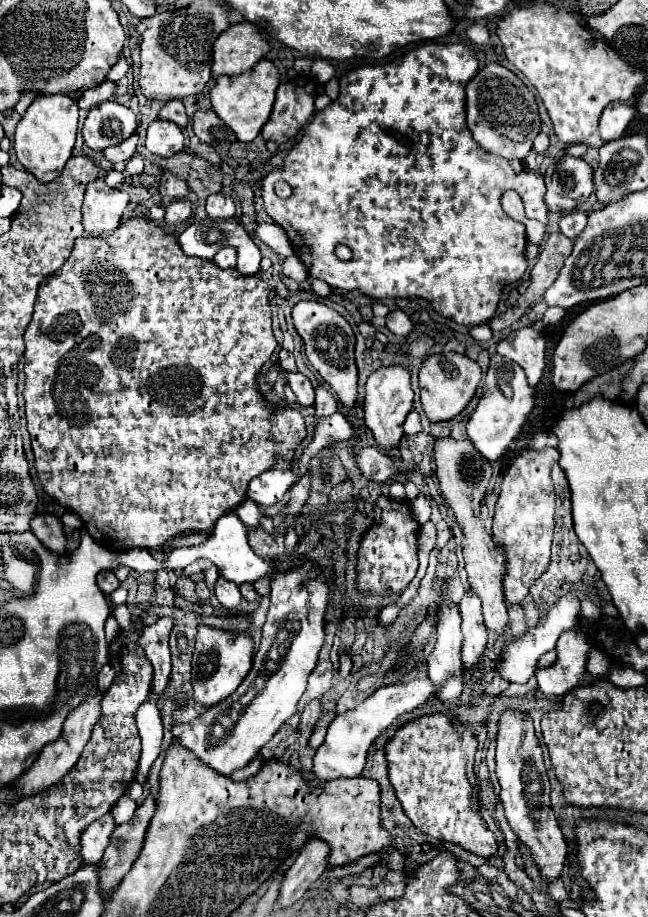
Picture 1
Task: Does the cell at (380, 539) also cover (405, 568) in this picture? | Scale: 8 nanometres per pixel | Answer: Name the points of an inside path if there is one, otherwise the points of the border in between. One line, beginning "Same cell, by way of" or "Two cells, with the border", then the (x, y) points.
Same cell, by way of (395, 562)

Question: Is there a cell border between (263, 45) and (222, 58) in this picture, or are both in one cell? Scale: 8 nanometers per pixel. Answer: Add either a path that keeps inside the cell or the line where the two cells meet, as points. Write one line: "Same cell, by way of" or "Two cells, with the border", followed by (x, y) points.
Same cell, by way of (262, 44), (233, 43)

